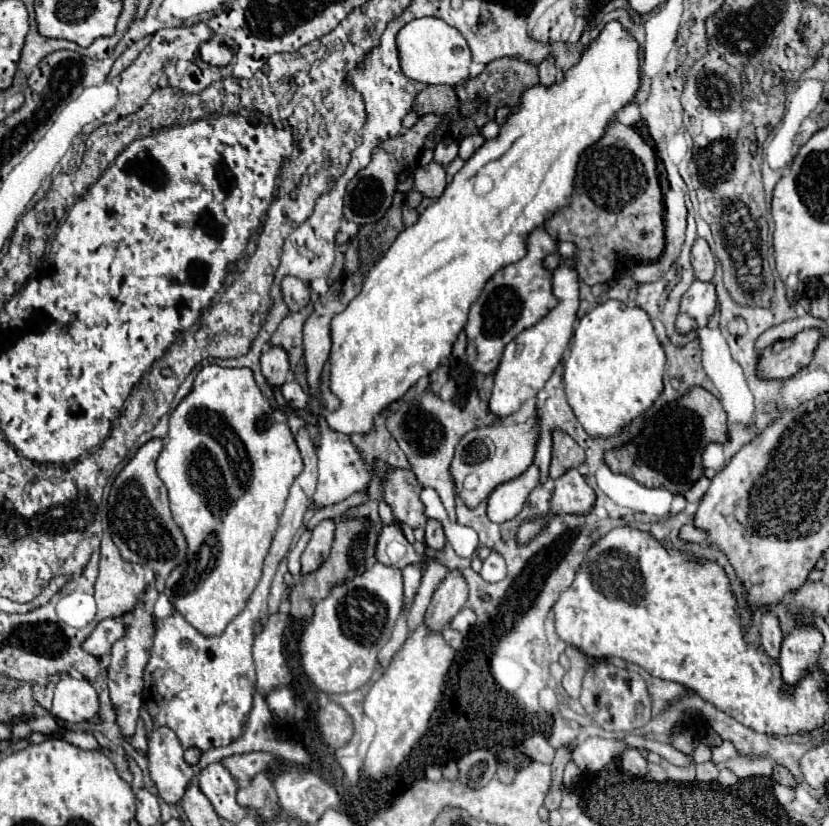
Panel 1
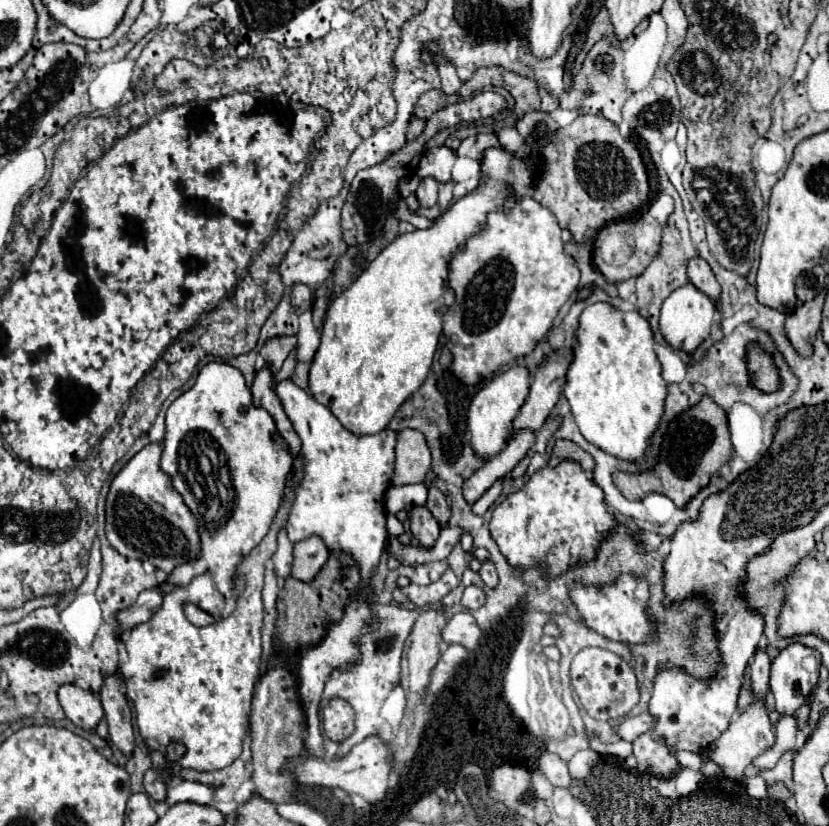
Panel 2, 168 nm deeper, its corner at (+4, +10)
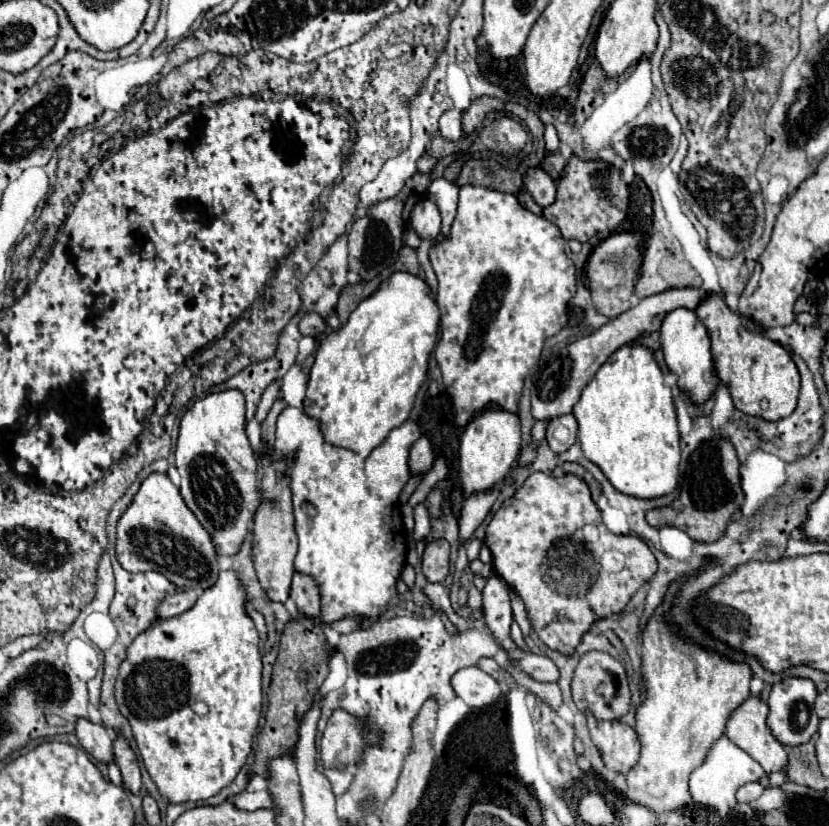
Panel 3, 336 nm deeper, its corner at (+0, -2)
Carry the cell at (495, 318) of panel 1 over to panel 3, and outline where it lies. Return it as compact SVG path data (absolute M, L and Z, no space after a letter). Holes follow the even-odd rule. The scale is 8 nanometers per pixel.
M462 186L452 234L446 240L434 242L430 260L440 284L436 302L442 316L442 338L434 348L434 356L454 402L456 426L466 426L472 416L494 406L518 412L524 378L538 364L544 340L566 326L568 300L576 292L576 270L564 252L560 230L520 206L514 194Z

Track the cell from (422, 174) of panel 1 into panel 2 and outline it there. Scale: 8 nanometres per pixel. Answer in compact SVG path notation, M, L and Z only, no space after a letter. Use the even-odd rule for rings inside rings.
M430 176L420 180L418 190L416 190L416 198L418 198L420 206L434 206L436 198L438 198L438 184L436 184L436 180L432 180Z

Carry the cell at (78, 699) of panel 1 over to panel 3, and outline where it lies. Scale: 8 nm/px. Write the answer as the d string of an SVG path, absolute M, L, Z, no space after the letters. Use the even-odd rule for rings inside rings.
M80 718L76 724L76 736L80 740L80 746L94 756L98 762L110 764L114 760L114 752L112 752L112 740L108 734L106 726L96 726L90 720Z

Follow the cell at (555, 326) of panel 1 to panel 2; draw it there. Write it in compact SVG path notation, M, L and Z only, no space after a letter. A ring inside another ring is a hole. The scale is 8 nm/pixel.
M516 364L504 372L498 372L488 384L482 386L482 390L478 390L478 394L470 402L468 418L466 418L472 434L472 448L476 450L478 456L486 460L504 450L506 440L510 436L512 420L518 414L520 406L524 404L528 396L528 388L530 388L530 372L524 364Z

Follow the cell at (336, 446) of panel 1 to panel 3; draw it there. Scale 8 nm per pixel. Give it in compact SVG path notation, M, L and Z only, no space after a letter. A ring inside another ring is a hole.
M286 408L278 416L276 442L272 460L286 460L286 474L290 476L292 508L294 508L294 528L298 536L298 554L294 560L294 570L308 574L316 580L320 588L322 616L324 624L342 620L344 616L358 616L358 628L370 628L378 616L388 608L390 600L398 596L396 580L402 574L408 554L408 536L404 534L402 514L400 514L400 490L410 478L408 456L412 444L420 438L420 428L414 420L406 420L402 426L394 428L386 442L372 450L364 460L358 454L336 448L324 442L322 430L316 420L308 418L298 408Z

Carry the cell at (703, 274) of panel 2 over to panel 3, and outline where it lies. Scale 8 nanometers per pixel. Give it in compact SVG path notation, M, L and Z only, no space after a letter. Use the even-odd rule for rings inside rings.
M710 294L698 308L698 318L708 328L712 342L712 356L716 362L716 372L720 384L730 390L734 406L750 416L776 422L794 412L800 390L800 374L790 356L778 342L770 340L762 328L750 330L744 326L742 316L732 312L724 298Z

